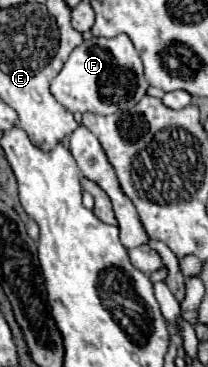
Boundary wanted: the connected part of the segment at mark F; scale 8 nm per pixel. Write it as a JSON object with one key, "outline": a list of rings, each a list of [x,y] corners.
{"outline":[[[120,34],[114,38],[92,38],[74,48],[58,76],[52,80],[50,92],[72,114],[114,114],[116,110],[130,110],[138,104],[148,88],[150,84],[132,40],[126,34]]]}

